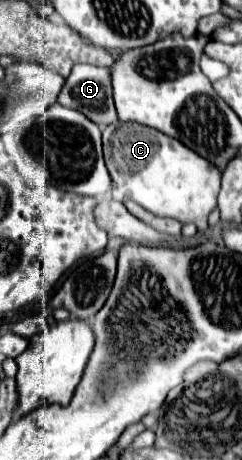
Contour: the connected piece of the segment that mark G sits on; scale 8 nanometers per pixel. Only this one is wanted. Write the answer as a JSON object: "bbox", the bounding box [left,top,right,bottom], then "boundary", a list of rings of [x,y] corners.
{"bbox":[59,65,117,125],"boundary":[[[75,65],[59,95],[59,103],[81,111],[97,125],[117,121],[111,89],[111,69],[97,65]]]}

